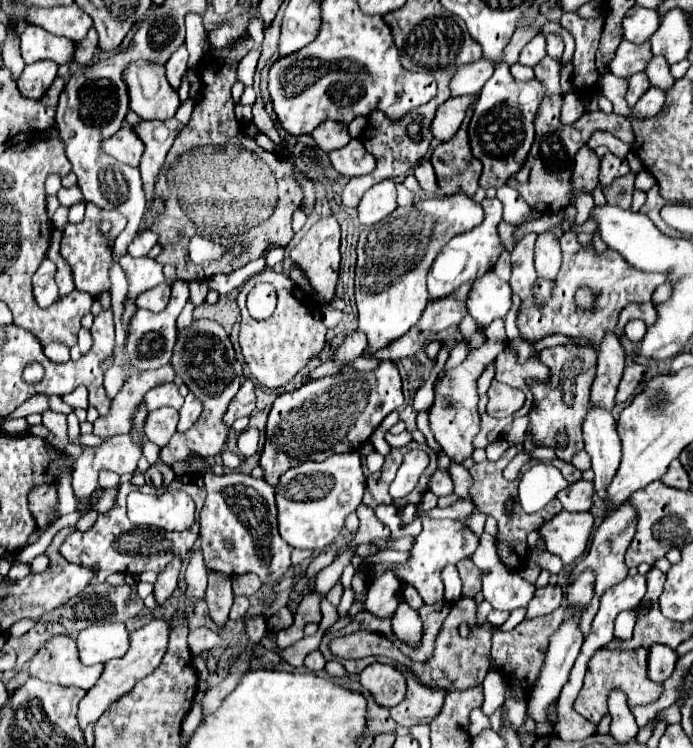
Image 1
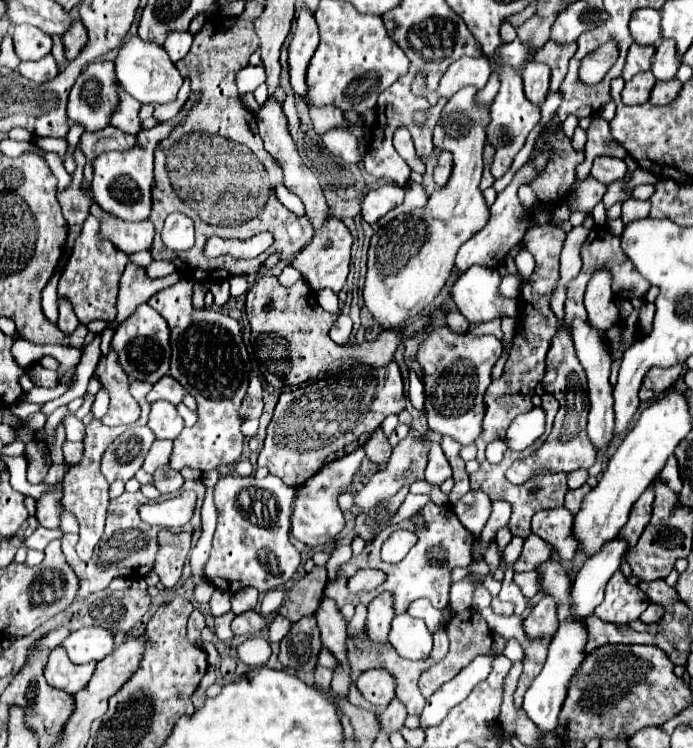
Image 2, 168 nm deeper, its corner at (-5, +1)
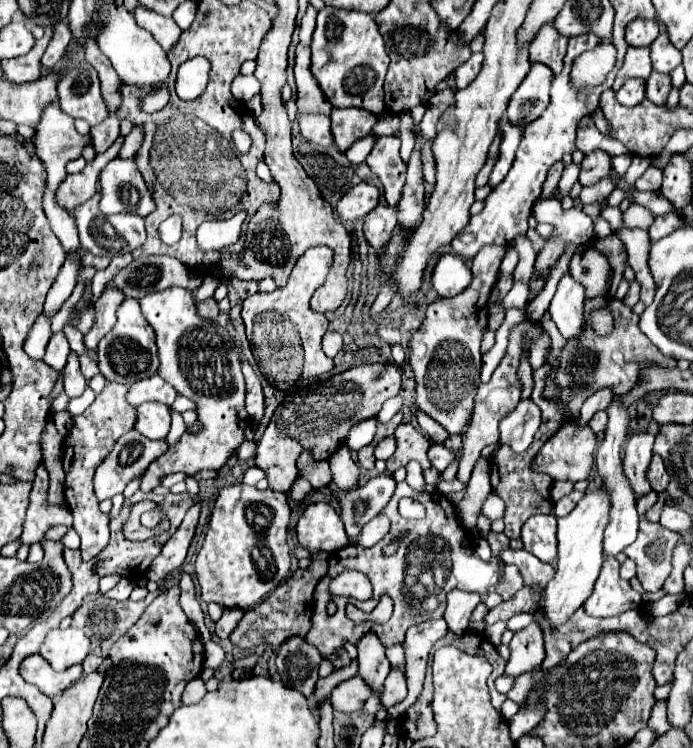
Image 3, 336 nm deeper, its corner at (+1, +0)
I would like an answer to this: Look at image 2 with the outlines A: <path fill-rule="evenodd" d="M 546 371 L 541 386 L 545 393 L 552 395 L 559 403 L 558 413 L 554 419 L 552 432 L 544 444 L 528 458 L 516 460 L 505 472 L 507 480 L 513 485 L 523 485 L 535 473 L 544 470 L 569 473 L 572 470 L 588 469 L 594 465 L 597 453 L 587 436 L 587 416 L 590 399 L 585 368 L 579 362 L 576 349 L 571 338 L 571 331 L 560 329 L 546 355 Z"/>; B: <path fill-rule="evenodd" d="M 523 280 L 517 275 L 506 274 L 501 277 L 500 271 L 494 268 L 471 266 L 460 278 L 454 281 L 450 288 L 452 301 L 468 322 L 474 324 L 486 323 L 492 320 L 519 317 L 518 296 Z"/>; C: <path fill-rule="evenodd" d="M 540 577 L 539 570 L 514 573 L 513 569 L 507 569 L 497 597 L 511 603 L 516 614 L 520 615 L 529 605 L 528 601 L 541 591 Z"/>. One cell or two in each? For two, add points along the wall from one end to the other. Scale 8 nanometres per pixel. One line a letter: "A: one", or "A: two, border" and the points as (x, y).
A: one
B: two, border (501, 277), (498, 290), (503, 295), (517, 299)
C: two, border (514, 573), (512, 580), (528, 600)

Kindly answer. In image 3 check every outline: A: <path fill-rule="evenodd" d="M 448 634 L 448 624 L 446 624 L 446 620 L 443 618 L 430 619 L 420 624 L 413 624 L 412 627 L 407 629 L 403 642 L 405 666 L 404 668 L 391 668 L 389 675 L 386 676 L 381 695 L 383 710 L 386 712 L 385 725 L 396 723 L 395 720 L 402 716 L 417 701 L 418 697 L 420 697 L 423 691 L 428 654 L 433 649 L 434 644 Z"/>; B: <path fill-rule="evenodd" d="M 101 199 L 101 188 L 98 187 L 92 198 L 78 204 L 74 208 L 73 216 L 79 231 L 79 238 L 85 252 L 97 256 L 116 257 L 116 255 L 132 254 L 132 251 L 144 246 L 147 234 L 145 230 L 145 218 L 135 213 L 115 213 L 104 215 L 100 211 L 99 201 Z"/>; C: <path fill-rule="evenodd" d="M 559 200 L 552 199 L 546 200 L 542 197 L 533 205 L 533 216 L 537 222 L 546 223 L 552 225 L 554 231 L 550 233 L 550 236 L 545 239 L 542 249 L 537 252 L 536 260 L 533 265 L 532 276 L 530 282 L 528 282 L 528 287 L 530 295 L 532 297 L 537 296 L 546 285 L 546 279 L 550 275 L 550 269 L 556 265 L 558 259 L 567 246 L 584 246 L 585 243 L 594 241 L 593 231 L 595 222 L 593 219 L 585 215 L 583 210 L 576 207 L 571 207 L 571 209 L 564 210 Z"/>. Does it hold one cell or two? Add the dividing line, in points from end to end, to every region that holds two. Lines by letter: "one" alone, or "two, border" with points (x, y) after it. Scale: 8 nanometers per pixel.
A: two, border (404, 668), (405, 696), (384, 710)
B: one
C: one

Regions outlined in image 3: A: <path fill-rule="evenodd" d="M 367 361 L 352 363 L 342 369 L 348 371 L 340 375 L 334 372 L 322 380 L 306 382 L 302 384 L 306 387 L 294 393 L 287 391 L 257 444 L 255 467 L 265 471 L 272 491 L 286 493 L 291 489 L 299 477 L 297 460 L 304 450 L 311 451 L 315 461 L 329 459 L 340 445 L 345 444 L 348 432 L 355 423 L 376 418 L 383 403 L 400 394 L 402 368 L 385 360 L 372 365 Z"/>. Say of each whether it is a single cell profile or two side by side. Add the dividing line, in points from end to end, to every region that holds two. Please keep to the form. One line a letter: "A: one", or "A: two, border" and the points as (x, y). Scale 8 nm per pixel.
A: one

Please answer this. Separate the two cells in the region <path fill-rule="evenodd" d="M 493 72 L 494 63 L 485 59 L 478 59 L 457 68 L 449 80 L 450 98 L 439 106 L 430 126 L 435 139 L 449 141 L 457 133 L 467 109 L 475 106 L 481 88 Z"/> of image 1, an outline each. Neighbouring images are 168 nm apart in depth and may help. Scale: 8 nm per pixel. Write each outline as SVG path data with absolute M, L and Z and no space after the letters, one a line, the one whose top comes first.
M478 59L457 68L449 80L450 97L466 94L480 94L485 82L494 72L494 63L485 59Z
M479 94L450 97L443 105L439 106L430 126L435 139L442 142L449 141L449 138L459 130L467 109L473 108L478 98Z

